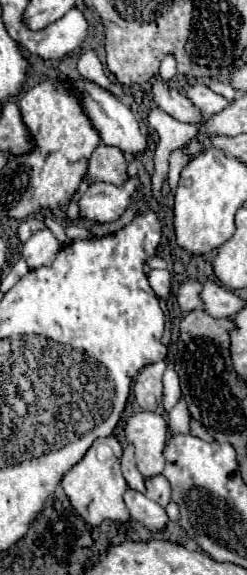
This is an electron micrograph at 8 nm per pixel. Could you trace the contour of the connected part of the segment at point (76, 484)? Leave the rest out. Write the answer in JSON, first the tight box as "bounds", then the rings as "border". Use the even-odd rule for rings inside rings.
{"bounds":[63,435,129,527],"border":[[[113,435],[101,437],[93,441],[83,459],[77,465],[73,465],[63,477],[65,495],[69,497],[75,511],[91,527],[97,527],[103,519],[115,519],[115,521],[129,519],[127,507],[123,507],[123,491],[127,491],[127,481],[121,475],[119,459],[121,459],[121,443]]]}

